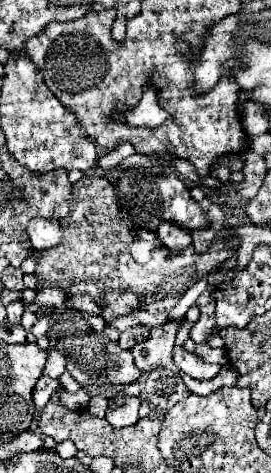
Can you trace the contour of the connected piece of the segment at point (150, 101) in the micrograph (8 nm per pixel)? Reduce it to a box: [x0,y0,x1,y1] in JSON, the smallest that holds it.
[110,81,170,129]

